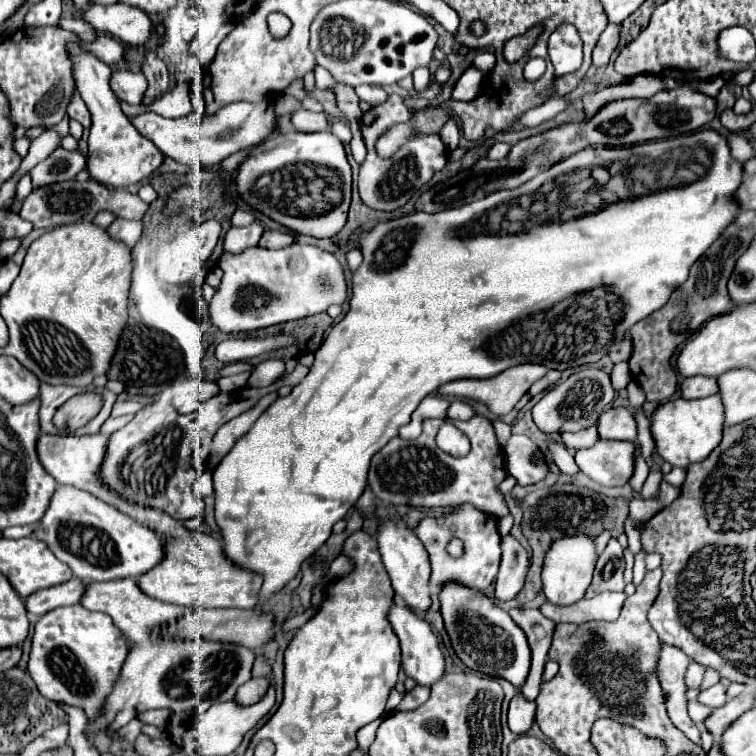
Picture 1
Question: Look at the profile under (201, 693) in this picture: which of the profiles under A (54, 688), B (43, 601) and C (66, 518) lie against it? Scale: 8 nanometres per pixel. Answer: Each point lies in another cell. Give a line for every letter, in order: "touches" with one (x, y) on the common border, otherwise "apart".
A: touches (125, 657)
B: touches (83, 592)
C: touches (111, 579)

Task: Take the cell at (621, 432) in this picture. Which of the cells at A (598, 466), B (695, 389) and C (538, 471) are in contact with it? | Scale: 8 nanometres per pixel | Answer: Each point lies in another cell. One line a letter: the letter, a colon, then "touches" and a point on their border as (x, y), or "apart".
A: touches (617, 440)
B: apart
C: apart

